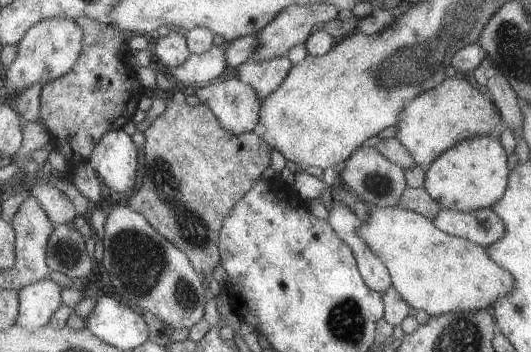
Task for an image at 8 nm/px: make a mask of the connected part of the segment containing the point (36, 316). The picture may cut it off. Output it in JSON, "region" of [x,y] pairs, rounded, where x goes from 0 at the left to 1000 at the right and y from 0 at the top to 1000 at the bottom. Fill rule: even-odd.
{"region":[[[94,787],[56,807],[38,827],[38,889],[32,923],[58,935],[60,940],[94,920],[94,909],[102,901],[104,886],[121,864],[115,852],[115,824],[119,815]]]}

